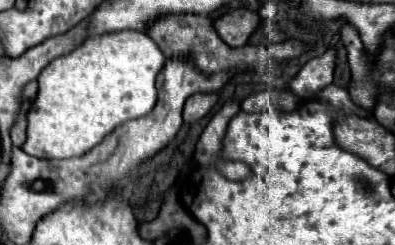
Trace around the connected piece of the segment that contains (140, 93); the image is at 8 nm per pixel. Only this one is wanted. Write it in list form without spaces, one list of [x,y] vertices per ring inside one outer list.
[[[115,32],[115,36],[99,36],[91,44],[83,44],[65,56],[55,58],[39,74],[39,94],[31,104],[27,142],[23,150],[31,156],[45,160],[65,160],[85,156],[89,150],[99,146],[115,128],[127,120],[147,116],[157,104],[157,76],[165,66],[165,56],[155,40],[141,32]]]

